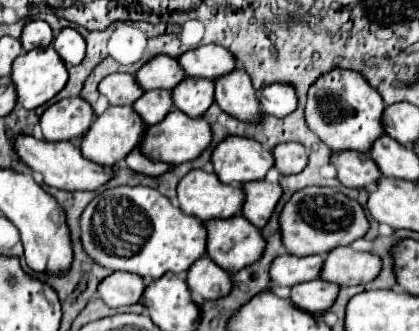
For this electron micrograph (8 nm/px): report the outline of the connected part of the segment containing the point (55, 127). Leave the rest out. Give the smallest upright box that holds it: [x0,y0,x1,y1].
[40,97,94,141]

